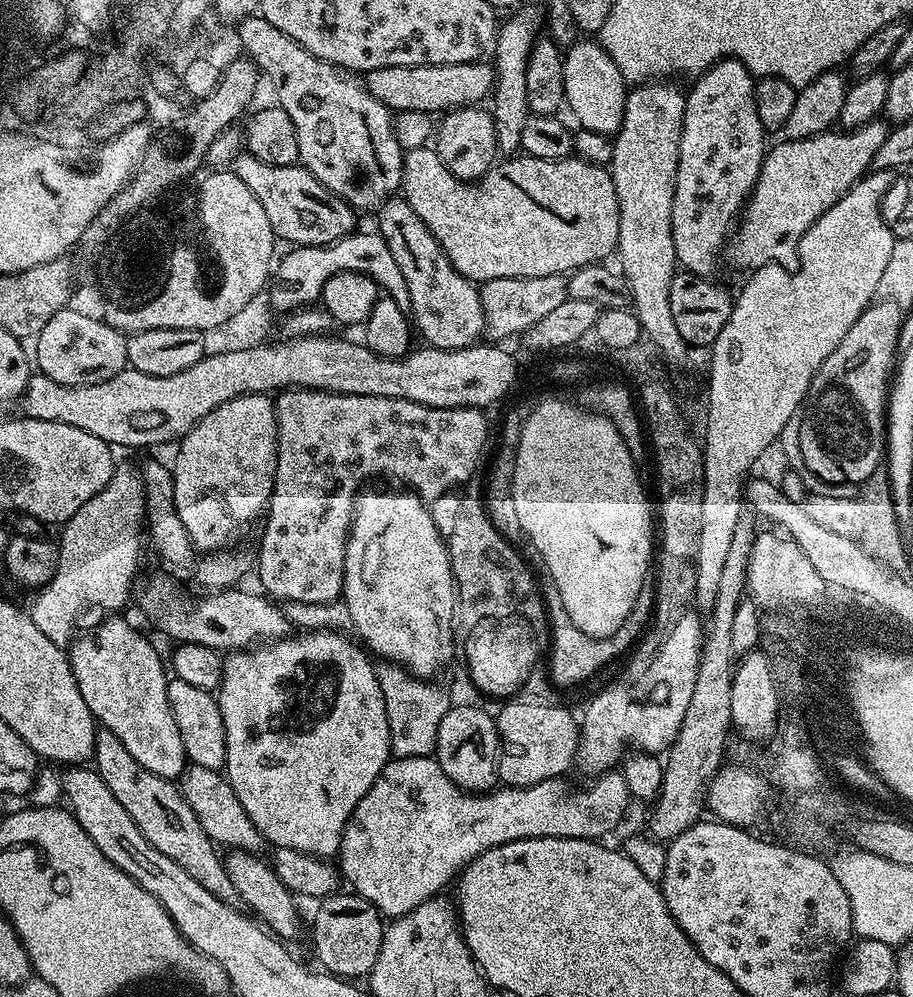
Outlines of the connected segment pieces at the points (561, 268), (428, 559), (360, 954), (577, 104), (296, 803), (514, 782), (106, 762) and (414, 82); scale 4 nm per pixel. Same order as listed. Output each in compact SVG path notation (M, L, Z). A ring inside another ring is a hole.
M425 146L423 148L410 148L404 153L404 173L400 183L402 195L407 204L412 207L414 214L426 222L430 234L442 246L446 258L468 280L483 282L494 278L538 278L539 276L559 276L571 274L577 268L585 268L587 264L598 264L607 261L608 255L616 252L618 242L618 194L614 194L614 182L611 171L599 164L591 164L579 158L565 158L562 160L547 160L546 158L534 158L527 154L516 154L511 158L504 158L499 161L485 176L481 176L475 182L458 180L438 158L435 147Z
M396 490L400 492L367 492L361 491L355 497L352 505L352 525L348 531L346 552L344 554L344 591L342 593L342 604L348 607L348 616L356 627L355 635L362 641L363 647L373 657L381 656L379 659L384 662L391 662L400 665L413 676L421 678L436 678L436 675L447 666L452 660L454 645L451 634L451 612L457 607L456 583L453 580L451 558L448 554L448 546L445 537L440 535L438 526L434 526L432 509L425 501L421 500L411 490Z
M355 894L326 896L312 920L312 948L323 971L341 978L367 977L382 950L385 921L370 902Z
M580 38L563 53L564 58L564 103L570 109L577 125L586 130L594 130L594 134L615 137L622 126L622 118L626 110L626 98L629 85L622 78L622 70L614 66L614 58L592 38Z
M300 632L297 636L289 634L282 640L229 652L223 657L218 689L218 703L226 730L226 762L223 771L251 822L254 822L267 843L276 848L289 848L321 858L335 857L340 850L346 822L354 814L358 802L366 798L370 786L374 786L392 756L390 726L386 722L386 704L378 686L376 668L368 662L369 655L361 645L355 639L352 640L347 640L340 632Z
M505 703L505 708L494 716L502 745L498 757L499 783L509 788L529 788L544 780L563 777L563 772L573 767L576 747L580 745L577 717L552 704L512 703Z
M103 726L96 729L96 742L92 751L94 770L110 786L110 794L122 802L122 810L134 818L134 826L142 830L146 842L154 850L162 850L170 862L178 862L202 890L210 890L218 902L226 902L226 906L243 909L242 894L234 890L234 882L230 882L230 874L226 874L224 861L217 845L203 830L202 825L195 817L194 810L187 804L181 789L173 781L158 778L158 774L150 774L146 766L138 766L134 757L112 731Z
M484 63L386 66L367 72L362 83L370 94L374 94L374 98L378 98L378 102L382 102L393 113L418 110L443 114L453 108L479 105L493 95L496 74L491 63Z

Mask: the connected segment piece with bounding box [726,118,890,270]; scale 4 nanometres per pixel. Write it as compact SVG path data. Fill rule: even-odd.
M875 118L852 131L827 130L806 137L805 140L784 138L781 139L781 144L776 144L773 148L771 145L764 153L764 161L752 195L742 209L742 219L726 241L729 262L736 268L748 268L747 270L755 270L767 264L782 264L789 270L795 269L798 263L798 242L806 234L806 230L810 230L810 226L814 226L814 222L818 222L818 218L822 218L822 214L839 202L861 176L869 171L874 154L878 154L878 146L886 142L889 131L889 125L883 119Z

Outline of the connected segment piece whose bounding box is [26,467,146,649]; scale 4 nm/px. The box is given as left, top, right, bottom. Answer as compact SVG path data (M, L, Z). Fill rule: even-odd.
M117 467L110 482L106 482L106 486L63 525L61 532L64 533L58 536L58 570L52 581L33 595L36 597L32 605L27 605L29 618L50 642L67 649L77 635L80 619L95 608L104 612L100 614L119 613L116 611L127 602L132 579L136 576L140 534L142 538L145 524L144 484L139 471L135 467Z

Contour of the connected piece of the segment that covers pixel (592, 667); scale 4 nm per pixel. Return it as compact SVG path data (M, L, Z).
M537 563L534 568L535 580L538 592L543 597L544 610L547 612L547 625L550 629L550 655L552 654L552 680L553 685L561 684L564 688L572 688L583 680L591 678L595 672L600 672L615 656L620 656L624 651L627 653L644 635L653 619L654 588L646 582L622 626L614 634L610 634L601 640L582 634L578 626L570 622L570 614L562 606L562 598L554 586L554 578L546 570L546 566Z

